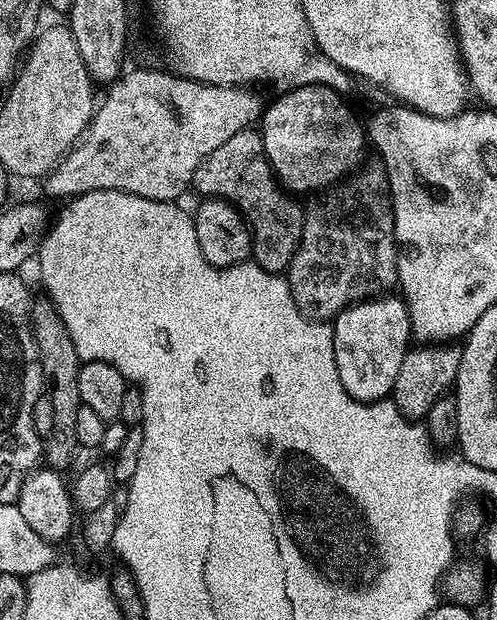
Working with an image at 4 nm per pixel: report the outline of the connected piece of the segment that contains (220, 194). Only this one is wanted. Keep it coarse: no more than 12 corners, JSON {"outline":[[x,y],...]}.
{"outline":[[258,129],[229,136],[193,190],[251,229],[251,258],[289,269],[305,206],[279,185]]}

